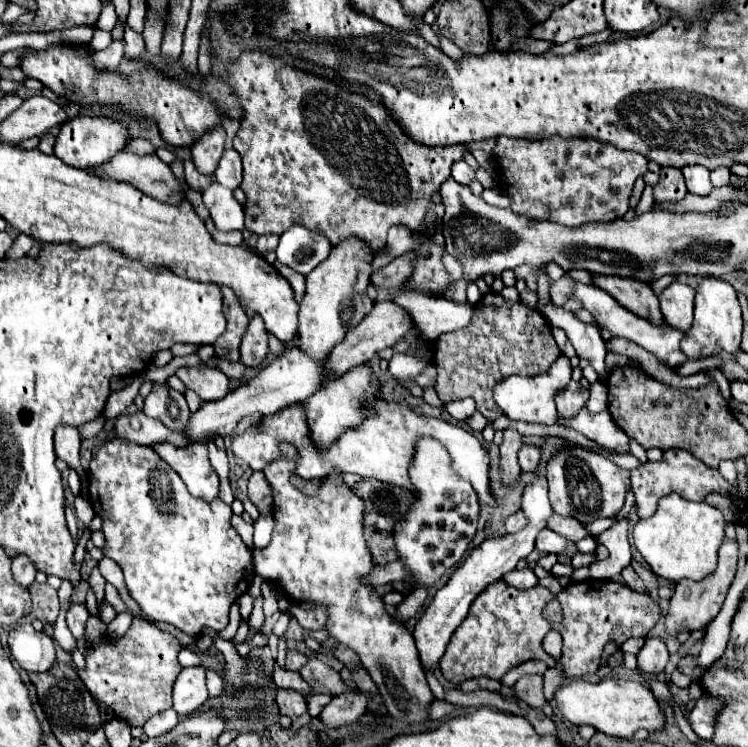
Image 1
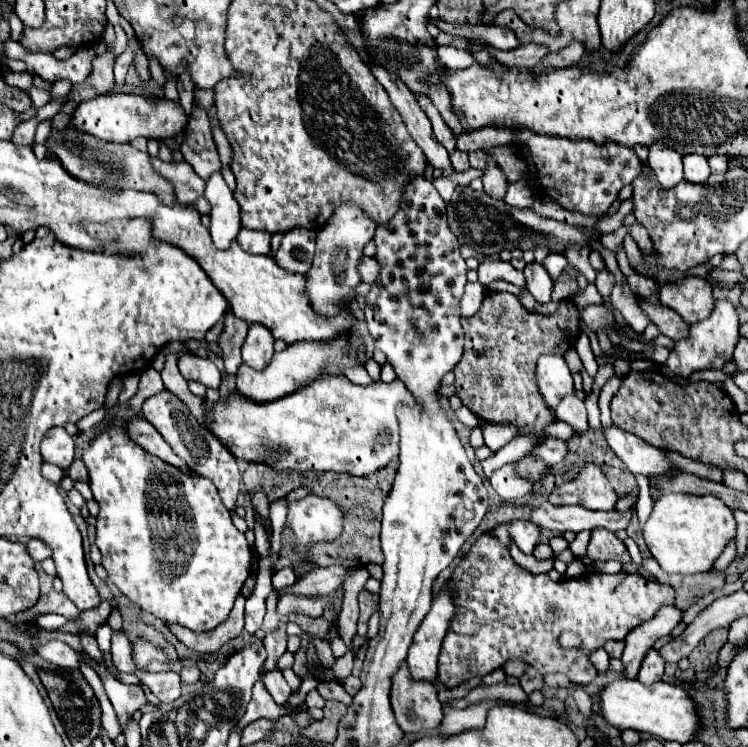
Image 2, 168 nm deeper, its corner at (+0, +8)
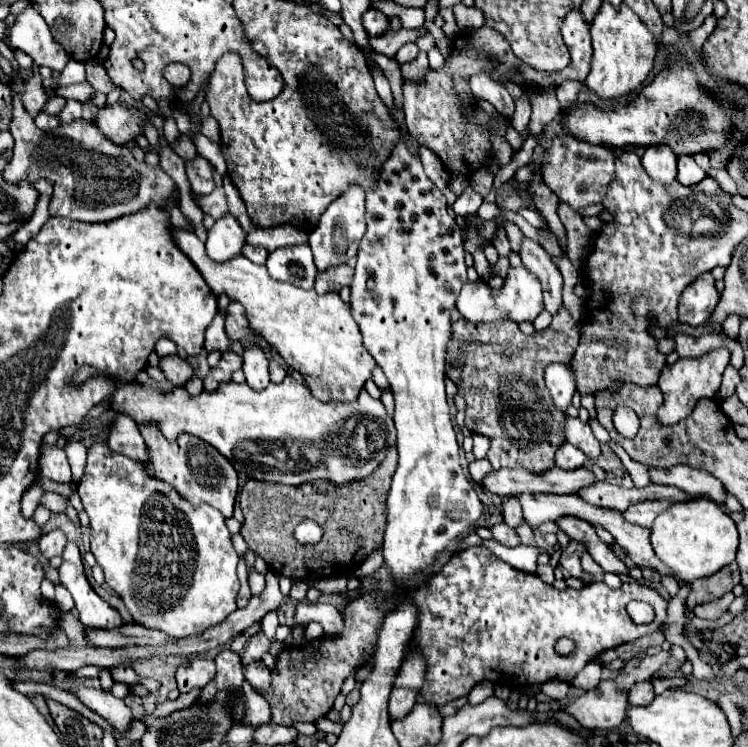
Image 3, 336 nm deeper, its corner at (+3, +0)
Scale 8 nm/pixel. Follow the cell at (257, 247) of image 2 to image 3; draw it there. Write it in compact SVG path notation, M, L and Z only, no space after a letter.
M245 245L245 247L243 247L243 255L245 255L249 261L257 263L257 265L265 265L265 259L267 259L269 251L267 251L265 247L253 247L253 245Z

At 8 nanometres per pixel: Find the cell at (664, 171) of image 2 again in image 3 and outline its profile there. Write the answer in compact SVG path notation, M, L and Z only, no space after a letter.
M647 147L641 163L655 181L673 183L677 177L677 155L669 147Z

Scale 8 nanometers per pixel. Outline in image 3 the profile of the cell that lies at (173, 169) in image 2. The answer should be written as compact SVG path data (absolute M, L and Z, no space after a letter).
M221 187L215 189L207 197L199 197L199 207L203 209L205 215L211 215L213 219L221 219L221 217L225 217L229 213L227 199L225 199L225 191Z

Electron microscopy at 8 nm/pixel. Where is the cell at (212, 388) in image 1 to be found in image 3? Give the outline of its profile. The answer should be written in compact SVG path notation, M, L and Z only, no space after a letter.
M167 355L159 359L159 369L165 373L165 377L173 385L185 385L189 379L193 379L193 367L181 359L179 355Z

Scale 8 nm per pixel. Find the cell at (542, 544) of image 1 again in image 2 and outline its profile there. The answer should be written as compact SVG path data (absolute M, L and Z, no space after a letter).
M512 521L512 539L516 539L516 545L522 553L532 553L534 547L542 539L542 529L528 521Z

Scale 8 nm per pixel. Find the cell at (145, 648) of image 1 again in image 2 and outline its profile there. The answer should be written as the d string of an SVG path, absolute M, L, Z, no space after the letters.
M138 637L134 643L132 643L132 657L134 657L134 663L138 669L146 671L146 667L152 663L152 661L160 661L160 663L166 663L170 665L172 659L160 649L156 647L154 643L150 643L148 639L144 637Z

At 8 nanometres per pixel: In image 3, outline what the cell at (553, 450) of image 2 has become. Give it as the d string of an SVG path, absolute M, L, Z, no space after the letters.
M563 443L555 455L555 463L557 467L561 469L577 469L577 467L583 467L583 463L587 461L585 453L577 447L573 447L571 443Z

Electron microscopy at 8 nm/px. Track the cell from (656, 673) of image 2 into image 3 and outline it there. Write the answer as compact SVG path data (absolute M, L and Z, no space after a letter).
M641 681L641 683L635 683L629 693L627 693L627 701L629 701L629 707L643 707L643 705L649 705L653 701L655 693L653 693L653 685L649 681Z

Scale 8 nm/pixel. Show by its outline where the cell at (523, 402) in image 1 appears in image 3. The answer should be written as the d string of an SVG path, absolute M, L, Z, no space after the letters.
M553 363L545 369L545 383L551 391L555 405L565 411L571 405L571 397L575 393L575 373L569 365Z

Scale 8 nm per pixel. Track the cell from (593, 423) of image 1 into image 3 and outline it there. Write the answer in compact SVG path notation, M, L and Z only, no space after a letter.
M675 465L671 469L655 469L649 467L651 481L661 483L661 485L673 485L687 495L693 497L709 497L719 505L725 505L727 491L719 479L709 475L707 471L699 471L687 465Z

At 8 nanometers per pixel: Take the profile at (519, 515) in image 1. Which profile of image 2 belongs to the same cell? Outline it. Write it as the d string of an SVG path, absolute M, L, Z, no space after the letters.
M544 503L530 511L530 519L534 525L550 529L550 531L584 531L584 529L598 529L604 527L608 531L618 531L628 525L632 511L618 513L618 511L588 511L584 507L560 507L552 503Z

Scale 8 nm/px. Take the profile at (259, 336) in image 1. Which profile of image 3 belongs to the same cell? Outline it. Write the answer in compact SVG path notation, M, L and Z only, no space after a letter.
M251 345L243 353L243 371L247 375L247 385L255 391L261 391L269 385L269 361L263 349Z

